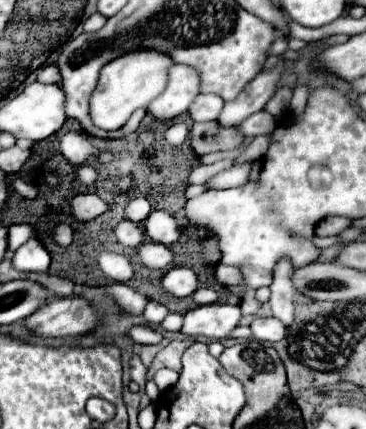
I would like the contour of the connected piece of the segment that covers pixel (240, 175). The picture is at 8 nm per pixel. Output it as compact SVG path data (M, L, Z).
M251 163L233 167L233 169L228 169L219 175L215 175L215 177L211 177L209 181L205 181L205 185L209 189L228 189L237 187L237 185L245 185L249 169L251 169Z

